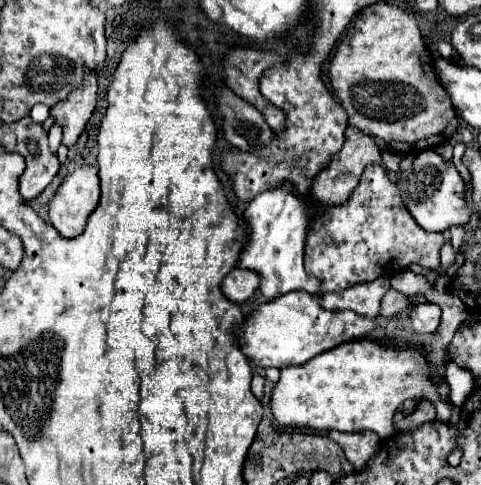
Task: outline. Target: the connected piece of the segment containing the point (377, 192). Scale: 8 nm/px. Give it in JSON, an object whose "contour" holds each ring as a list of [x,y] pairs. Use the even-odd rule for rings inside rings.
{"contour":[[[371,164],[369,168],[365,168],[361,184],[351,192],[345,204],[329,210],[317,210],[311,204],[309,212],[311,212],[311,232],[307,236],[307,248],[305,248],[305,270],[309,276],[321,282],[319,296],[327,292],[341,292],[353,284],[375,280],[377,276],[391,278],[393,274],[405,270],[409,264],[419,264],[431,270],[439,268],[439,252],[445,244],[443,234],[431,234],[425,232],[421,226],[417,226],[411,212],[403,206],[399,188],[391,184],[391,180],[385,174],[385,168],[381,168],[379,164]]]}

